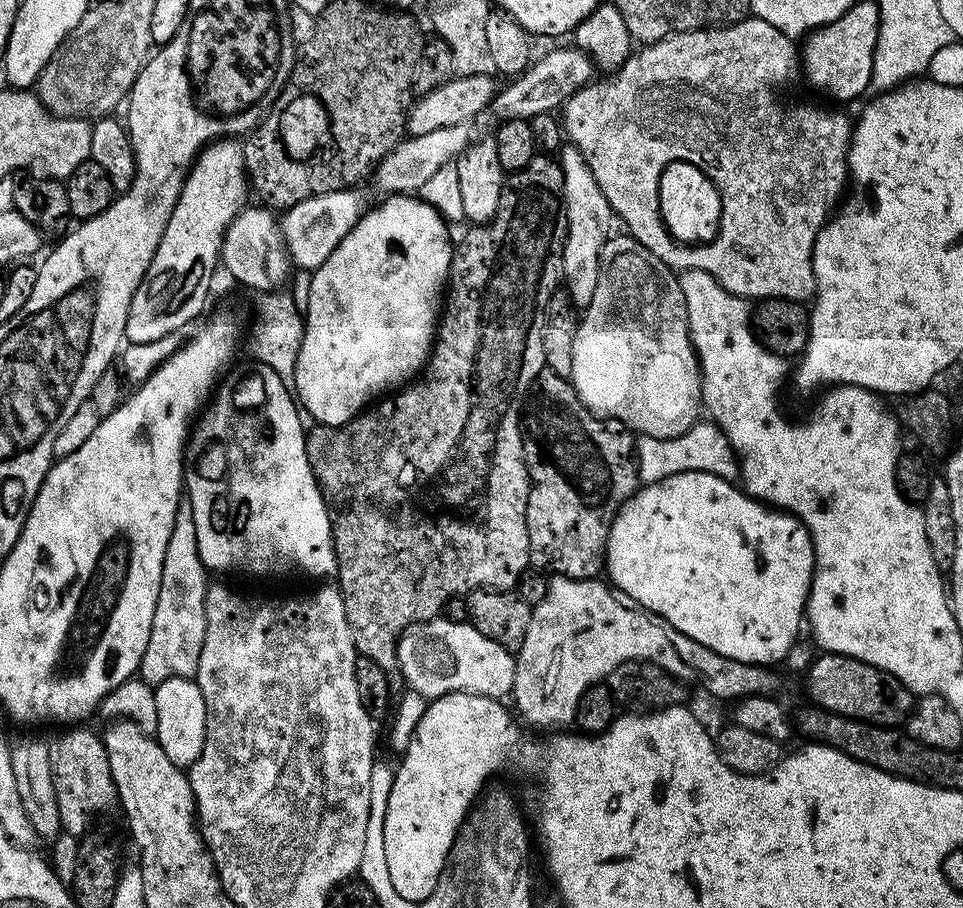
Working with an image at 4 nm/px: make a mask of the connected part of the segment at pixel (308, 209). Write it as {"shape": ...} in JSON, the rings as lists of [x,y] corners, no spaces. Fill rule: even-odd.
{"shape":[[[345,190],[311,196],[281,213],[279,230],[284,235],[284,246],[295,269],[315,271],[357,224],[362,215],[362,207],[360,208],[360,200],[354,193],[355,191]]]}

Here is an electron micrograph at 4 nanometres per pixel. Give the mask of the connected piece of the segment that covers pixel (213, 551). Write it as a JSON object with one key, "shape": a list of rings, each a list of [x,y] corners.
{"shape":[[[260,366],[257,369],[253,376],[248,376],[245,380],[230,385],[229,388],[221,387],[215,393],[206,411],[195,421],[186,445],[184,486],[186,502],[194,514],[194,526],[198,526],[200,558],[205,569],[212,574],[215,572],[249,572],[252,576],[272,576],[275,572],[288,572],[291,568],[301,568],[308,576],[331,577],[336,570],[336,551],[332,545],[332,523],[328,517],[328,507],[324,504],[324,495],[321,494],[316,484],[316,476],[312,473],[312,467],[308,461],[306,432],[302,428],[302,423],[299,422],[297,401],[290,389],[282,384],[282,378],[272,368]]]}

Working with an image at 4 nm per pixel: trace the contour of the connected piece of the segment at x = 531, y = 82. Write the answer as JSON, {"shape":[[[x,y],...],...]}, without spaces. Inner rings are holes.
{"shape":[[[575,46],[556,48],[545,54],[541,60],[533,59],[519,76],[509,79],[504,89],[497,91],[494,96],[497,121],[527,120],[532,116],[540,116],[543,112],[559,109],[579,88],[587,88],[593,83],[594,65],[585,52]]]}

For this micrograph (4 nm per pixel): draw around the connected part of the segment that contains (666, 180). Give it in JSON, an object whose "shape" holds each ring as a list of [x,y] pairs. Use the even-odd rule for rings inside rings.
{"shape":[[[668,160],[664,162],[664,166],[658,172],[658,180],[656,180],[656,218],[658,224],[664,232],[664,236],[668,238],[670,246],[682,248],[682,250],[704,250],[704,248],[712,248],[718,240],[718,226],[722,226],[722,196],[720,190],[714,182],[714,178],[696,162],[692,160]]]}

